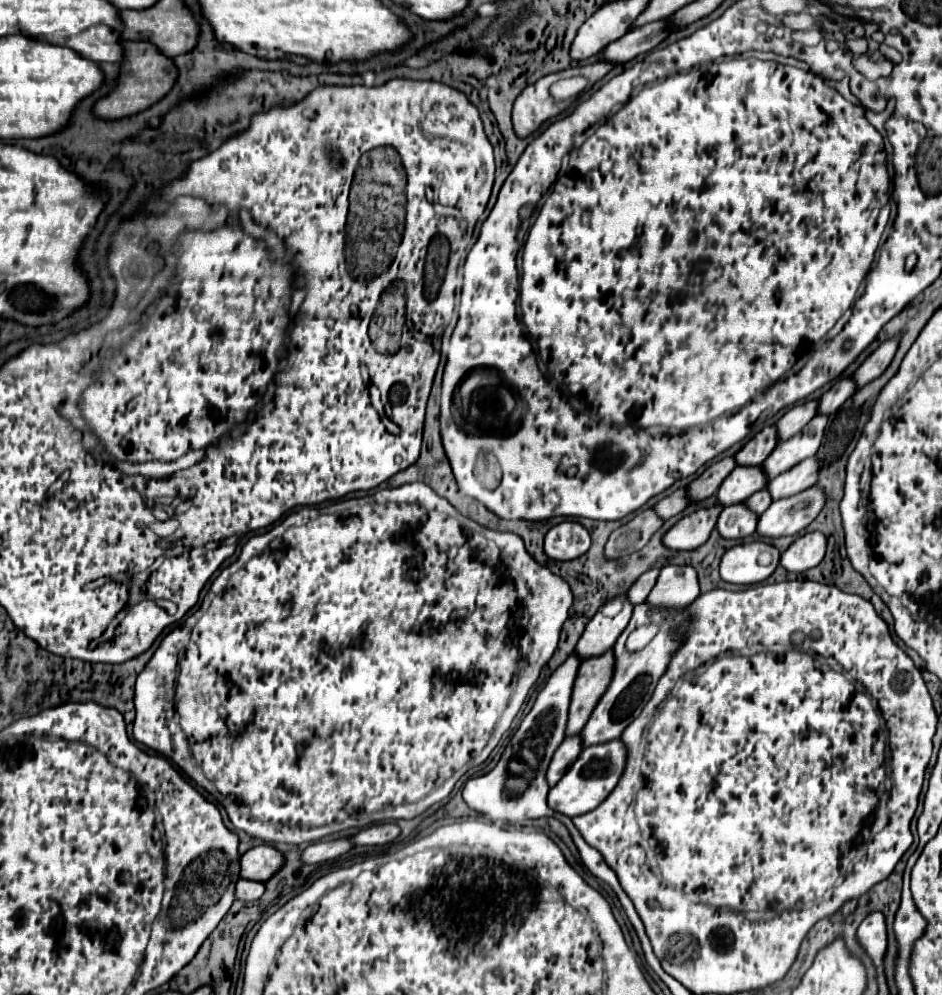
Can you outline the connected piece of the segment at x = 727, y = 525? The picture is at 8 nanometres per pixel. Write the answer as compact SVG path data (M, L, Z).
M741 503L723 507L719 519L717 519L717 531L723 539L745 539L755 533L757 527L757 515L749 509L745 509Z

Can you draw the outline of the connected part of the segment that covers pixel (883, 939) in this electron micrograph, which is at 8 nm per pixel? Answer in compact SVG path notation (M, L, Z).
M869 913L859 929L857 929L857 943L861 949L873 959L875 967L881 967L885 947L887 947L887 929L885 929L885 917L883 913Z

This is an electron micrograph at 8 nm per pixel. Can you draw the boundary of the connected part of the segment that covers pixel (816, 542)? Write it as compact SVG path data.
M821 531L805 533L787 547L787 551L781 555L781 565L789 573L805 573L807 569L821 563L825 555L825 547L827 547L827 539Z

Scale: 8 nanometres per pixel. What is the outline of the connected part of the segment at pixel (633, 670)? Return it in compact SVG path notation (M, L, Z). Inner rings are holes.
M639 603L635 609L633 609L633 617L627 625L627 629L619 635L617 643L613 645L613 655L615 655L615 669L613 669L613 677L611 677L611 683L607 687L607 691L603 693L603 697L599 699L599 703L595 705L587 725L583 727L581 731L581 743L583 747L591 747L591 745L599 745L599 743L607 743L607 741L613 741L617 739L623 729L641 713L641 709L645 707L645 703L651 699L651 693L659 681L659 677L665 673L667 669L667 663L669 663L669 657L671 653L675 651L677 647L677 641L675 637L681 637L681 629L675 629L675 627L681 627L681 623L685 621L685 611L673 611L671 613L665 613L665 611L651 611L647 603ZM649 623L661 623L661 631L649 641L649 645L641 651L627 651L625 649L625 641L627 641L627 635L641 627L641 625L649 625Z

